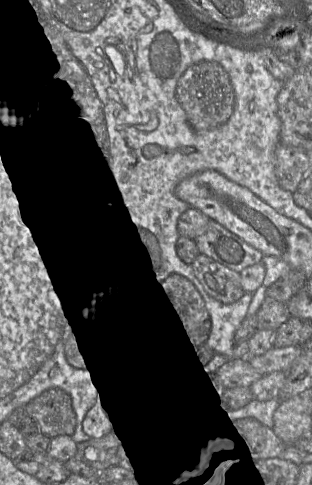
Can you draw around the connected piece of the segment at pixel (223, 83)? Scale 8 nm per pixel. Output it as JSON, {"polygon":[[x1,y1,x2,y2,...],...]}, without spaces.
{"polygon":[[200,61,190,65,178,79,176,96,186,113,189,125,196,133,213,130,227,122,236,101,228,72,215,61]]}

